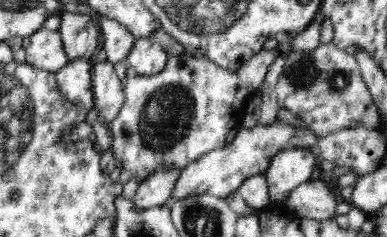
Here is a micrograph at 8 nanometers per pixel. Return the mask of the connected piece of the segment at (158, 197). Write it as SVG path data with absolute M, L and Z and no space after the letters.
M161 168L154 176L139 183L134 195L135 207L154 207L157 204L166 204L171 197L174 185L178 185L178 177L182 175L180 168Z

